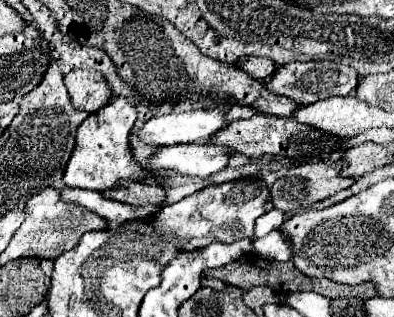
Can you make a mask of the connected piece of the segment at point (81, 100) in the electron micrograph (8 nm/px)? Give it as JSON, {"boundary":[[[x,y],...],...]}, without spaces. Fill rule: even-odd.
{"boundary":[[[78,69],[70,71],[64,77],[64,85],[70,93],[70,101],[74,109],[94,113],[96,109],[104,107],[104,103],[110,99],[108,83],[98,71],[92,69]]]}

